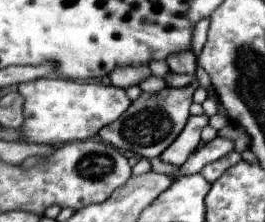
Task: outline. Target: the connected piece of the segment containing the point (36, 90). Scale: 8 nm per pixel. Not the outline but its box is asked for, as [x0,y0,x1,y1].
[17,78,131,144]

